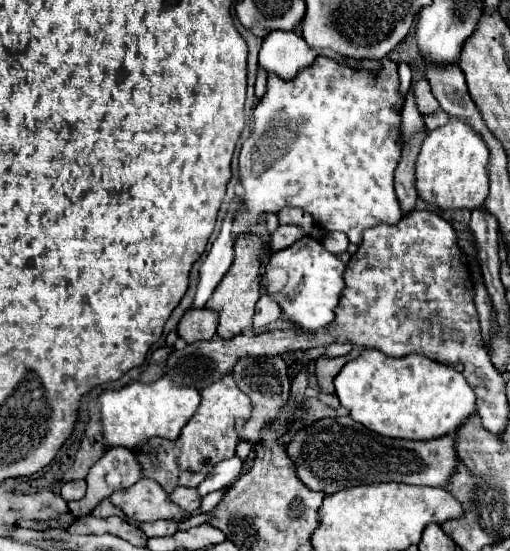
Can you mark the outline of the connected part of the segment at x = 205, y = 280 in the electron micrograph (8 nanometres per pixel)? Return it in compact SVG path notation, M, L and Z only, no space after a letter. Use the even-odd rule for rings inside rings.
M236 200L230 204L228 218L224 218L222 230L220 230L218 238L214 240L214 244L212 244L212 248L208 252L208 258L200 266L200 278L198 278L198 288L196 288L196 296L194 296L192 308L204 308L206 306L206 302L212 296L212 292L216 290L216 286L222 280L222 276L228 272L228 268L232 264L234 238L230 234L230 218L234 218L234 206L238 206Z

